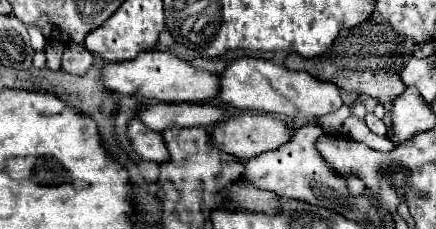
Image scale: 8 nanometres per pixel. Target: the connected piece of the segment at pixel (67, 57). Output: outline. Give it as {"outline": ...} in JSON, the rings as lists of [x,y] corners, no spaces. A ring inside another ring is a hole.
{"outline":[[[69,44],[67,50],[63,52],[63,70],[75,76],[83,76],[89,66],[93,62],[93,54],[87,52],[85,46],[77,46],[77,44]]]}

